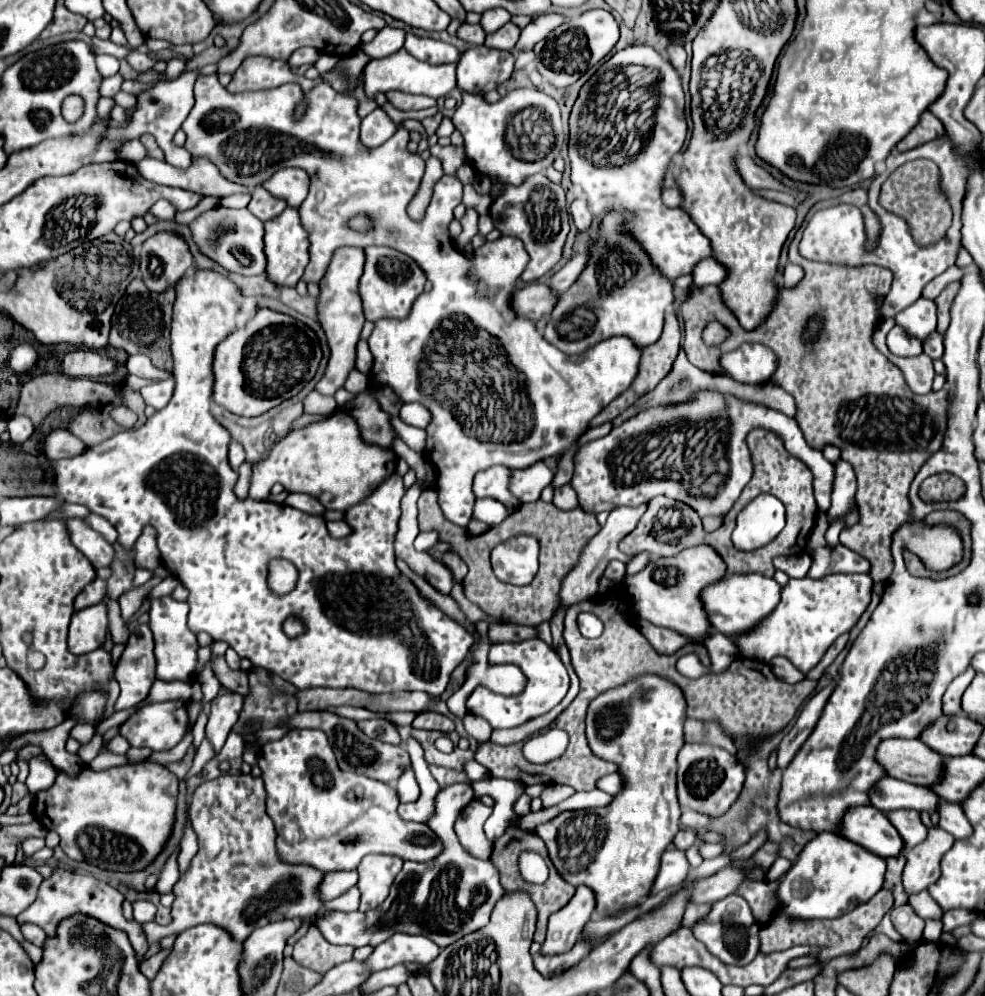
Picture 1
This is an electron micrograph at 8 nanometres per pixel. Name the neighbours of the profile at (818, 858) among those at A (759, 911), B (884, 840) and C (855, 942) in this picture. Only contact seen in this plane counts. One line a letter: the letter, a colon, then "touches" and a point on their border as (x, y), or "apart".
A: touches (776, 898)
B: touches (861, 845)
C: touches (829, 918)

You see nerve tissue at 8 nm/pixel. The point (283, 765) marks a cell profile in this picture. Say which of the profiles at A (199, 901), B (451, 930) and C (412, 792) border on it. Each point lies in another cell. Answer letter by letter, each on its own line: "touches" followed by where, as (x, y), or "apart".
A: touches (276, 835)
B: touches (438, 854)
C: touches (397, 793)

